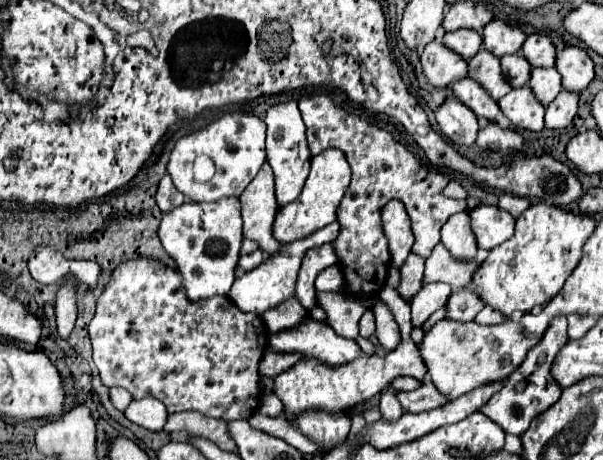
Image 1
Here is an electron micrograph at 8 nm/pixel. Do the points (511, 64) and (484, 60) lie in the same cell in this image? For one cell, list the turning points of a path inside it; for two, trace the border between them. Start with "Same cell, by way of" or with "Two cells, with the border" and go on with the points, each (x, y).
Two cells, with the border (499, 58), (502, 73), (504, 74), (504, 77), (510, 82), (510, 85), (513, 88)

